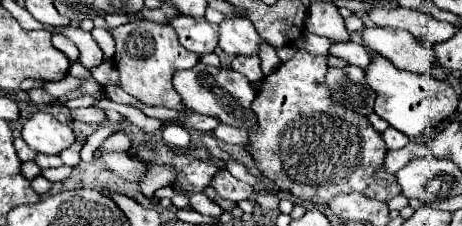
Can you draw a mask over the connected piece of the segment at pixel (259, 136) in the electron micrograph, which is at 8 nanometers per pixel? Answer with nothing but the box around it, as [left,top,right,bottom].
[250,50,402,206]

